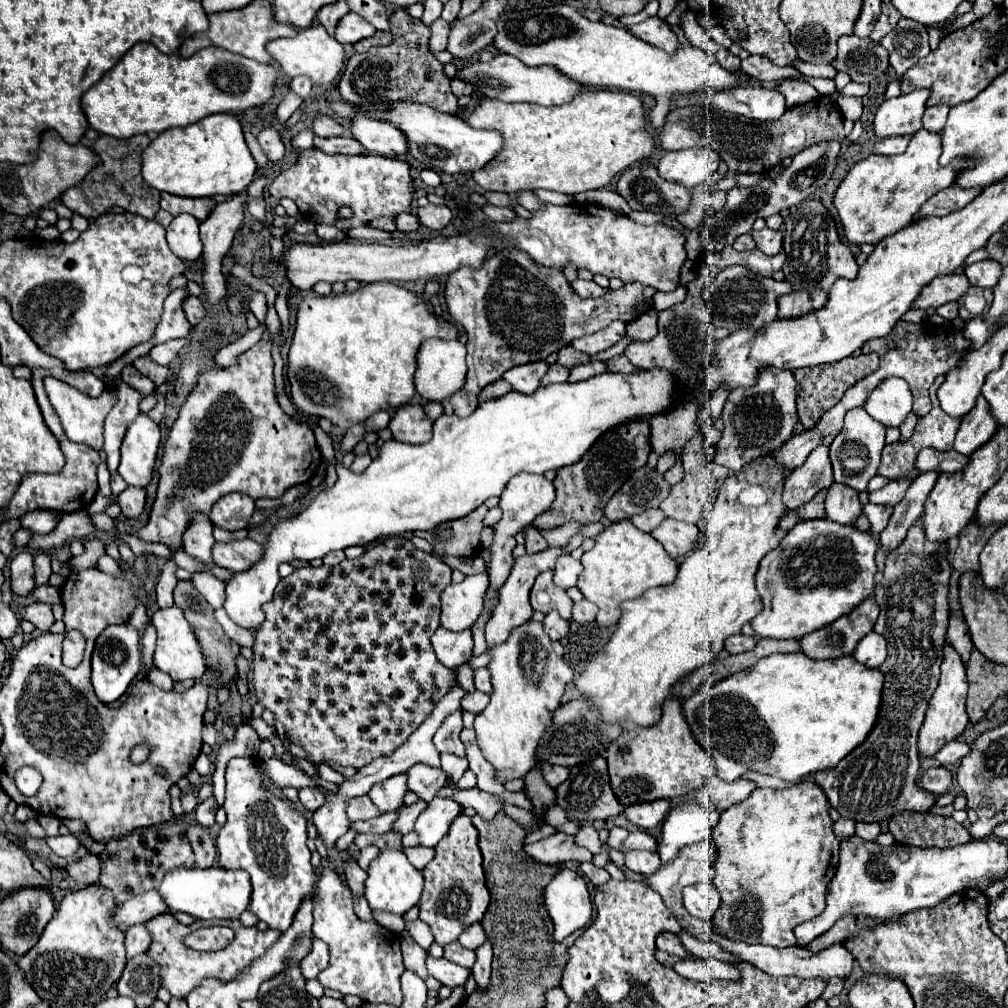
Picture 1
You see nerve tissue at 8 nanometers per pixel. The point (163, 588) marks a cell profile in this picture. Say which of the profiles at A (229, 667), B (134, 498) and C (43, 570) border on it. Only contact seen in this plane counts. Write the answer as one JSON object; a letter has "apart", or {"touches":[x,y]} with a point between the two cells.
{"A":{"touches":[172,592]},"B":"apart","C":"apart"}

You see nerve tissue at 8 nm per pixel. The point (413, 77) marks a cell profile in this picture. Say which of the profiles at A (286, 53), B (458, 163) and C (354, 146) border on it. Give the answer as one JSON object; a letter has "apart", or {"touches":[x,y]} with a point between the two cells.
{"A":{"touches":[341,73]},"B":{"touches":[419,103]},"C":"apart"}

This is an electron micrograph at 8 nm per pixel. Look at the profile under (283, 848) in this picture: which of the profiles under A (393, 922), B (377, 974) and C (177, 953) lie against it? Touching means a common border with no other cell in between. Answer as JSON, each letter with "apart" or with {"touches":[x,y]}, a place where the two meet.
{"A":"apart","B":{"touches":[316,883]},"C":{"touches":[275,929]}}

